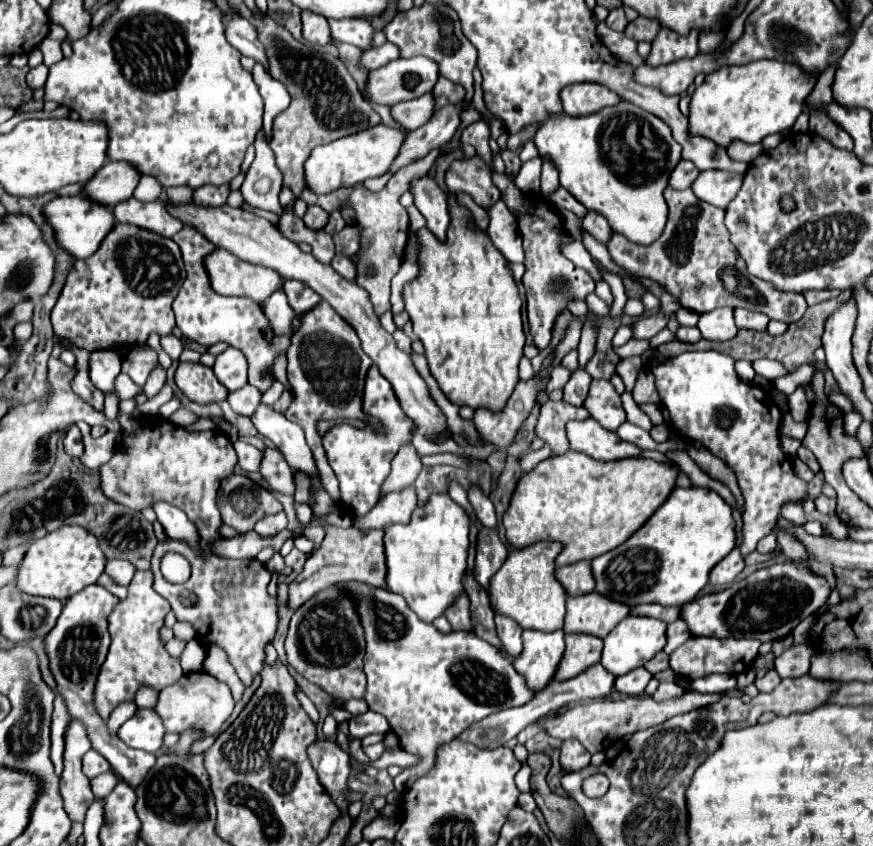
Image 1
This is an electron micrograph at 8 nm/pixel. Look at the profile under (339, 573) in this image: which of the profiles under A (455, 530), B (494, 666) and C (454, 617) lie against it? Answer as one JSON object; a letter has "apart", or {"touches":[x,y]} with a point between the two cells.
{"A":{"touches":[384,559]},"B":{"touches":[360,581]},"C":"apart"}

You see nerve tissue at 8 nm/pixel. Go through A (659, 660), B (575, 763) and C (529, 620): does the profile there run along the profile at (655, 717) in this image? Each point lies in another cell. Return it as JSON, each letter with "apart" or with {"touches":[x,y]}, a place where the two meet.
{"A":"apart","B":{"touches":[579,743]},"C":"apart"}

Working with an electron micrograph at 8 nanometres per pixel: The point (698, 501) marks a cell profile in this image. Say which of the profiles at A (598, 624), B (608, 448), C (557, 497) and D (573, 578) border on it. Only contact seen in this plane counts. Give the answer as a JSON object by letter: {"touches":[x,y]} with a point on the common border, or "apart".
{"A":{"touches":[612,599]},"B":"apart","C":{"touches":[637,530]},"D":{"touches":[593,575]}}

